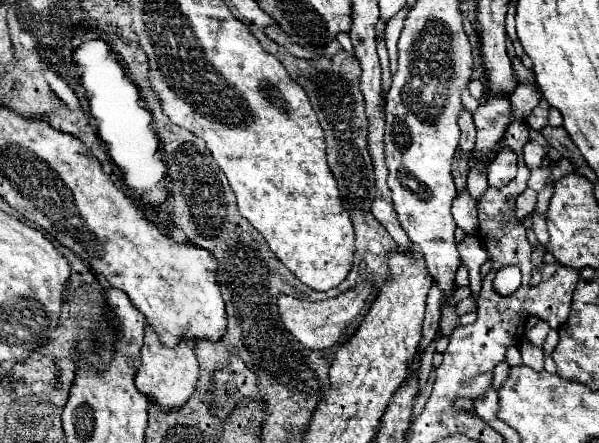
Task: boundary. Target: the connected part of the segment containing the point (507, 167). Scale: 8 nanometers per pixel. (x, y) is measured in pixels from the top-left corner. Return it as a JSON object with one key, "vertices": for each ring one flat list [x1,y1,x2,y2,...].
{"vertices":[[502,150,488,168,488,184,500,188,508,184,514,176,516,176,516,154,512,150]]}

